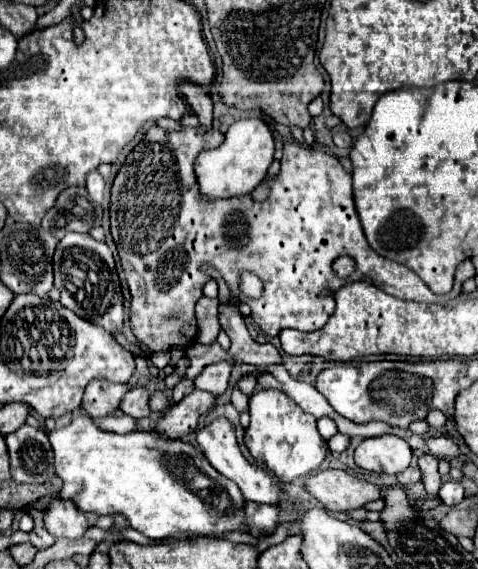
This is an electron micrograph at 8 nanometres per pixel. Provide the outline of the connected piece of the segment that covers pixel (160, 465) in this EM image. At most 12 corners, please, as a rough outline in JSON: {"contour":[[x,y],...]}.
{"contour":[[53,430],[61,498],[149,540],[243,532],[245,498],[199,448]]}

